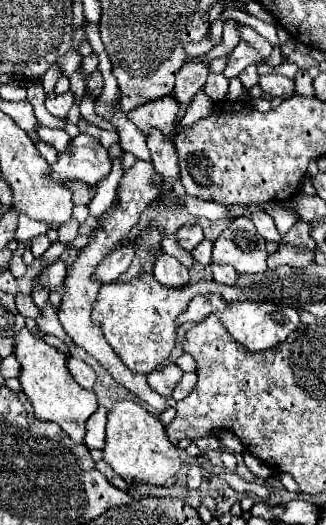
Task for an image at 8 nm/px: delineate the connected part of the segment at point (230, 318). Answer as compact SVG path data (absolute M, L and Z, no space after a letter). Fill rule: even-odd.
M195 296L191 300L191 304L187 306L187 310L183 314L179 314L177 326L183 326L185 322L201 322L211 312L215 312L221 318L221 322L227 326L231 336L251 352L261 352L261 350L269 350L269 348L277 346L299 324L297 310L289 308L289 306L279 306L279 304L271 304L271 302L251 302L251 300L227 302L221 296Z

